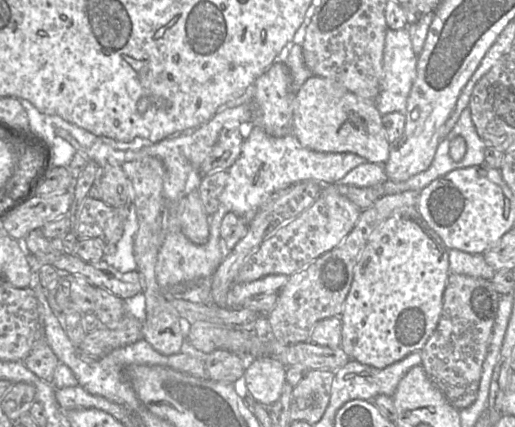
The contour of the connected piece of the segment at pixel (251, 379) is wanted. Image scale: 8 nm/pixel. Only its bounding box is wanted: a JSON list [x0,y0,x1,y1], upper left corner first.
[245,357,286,408]

